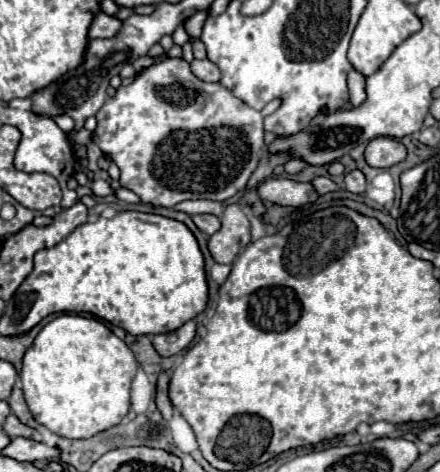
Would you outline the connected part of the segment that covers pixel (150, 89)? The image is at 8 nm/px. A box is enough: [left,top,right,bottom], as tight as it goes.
[92,57,280,207]

